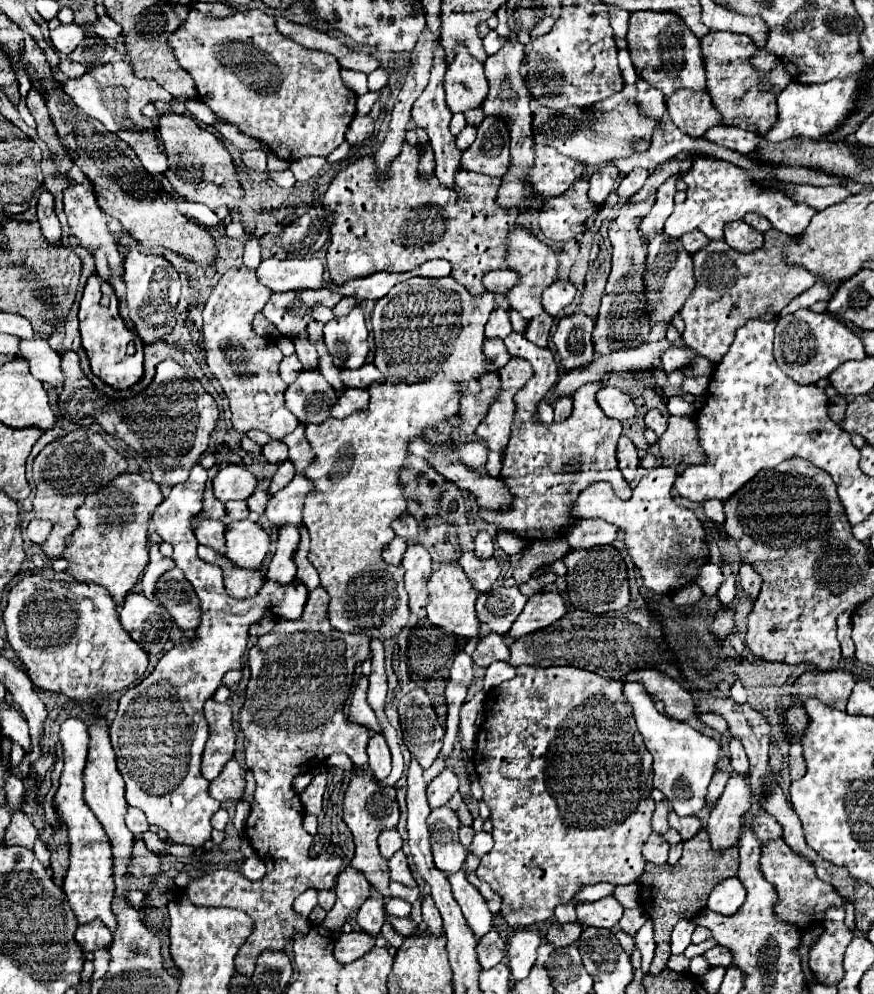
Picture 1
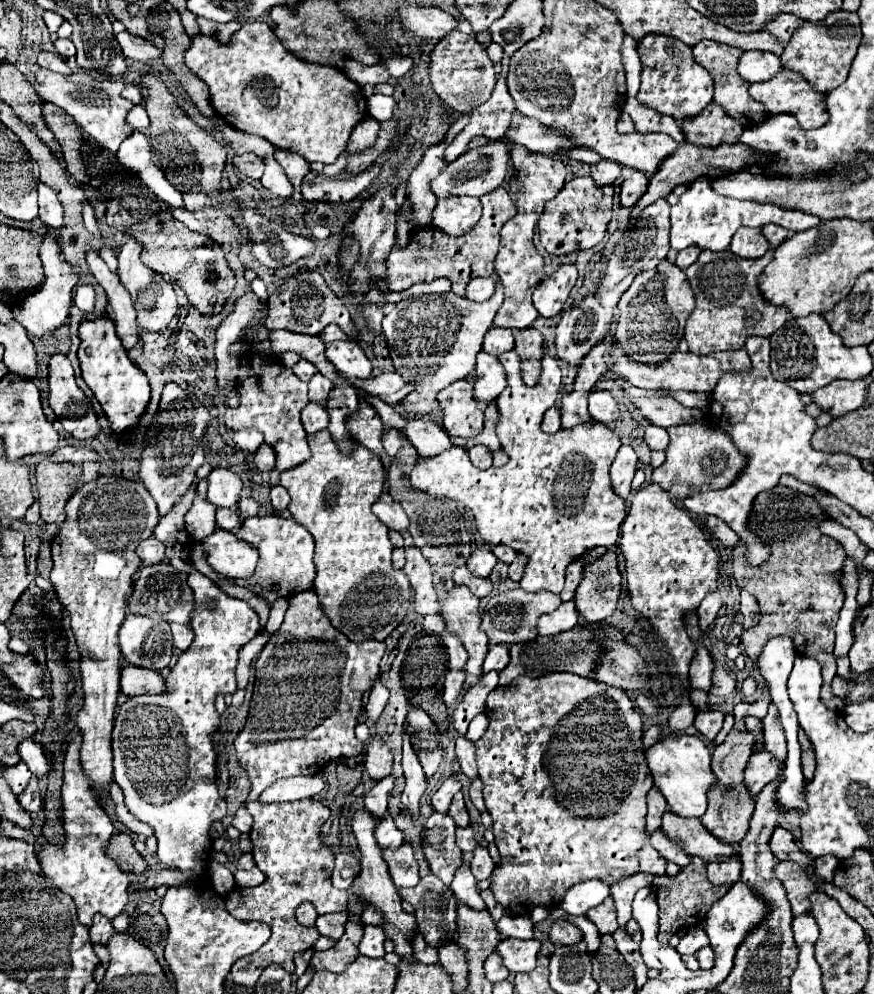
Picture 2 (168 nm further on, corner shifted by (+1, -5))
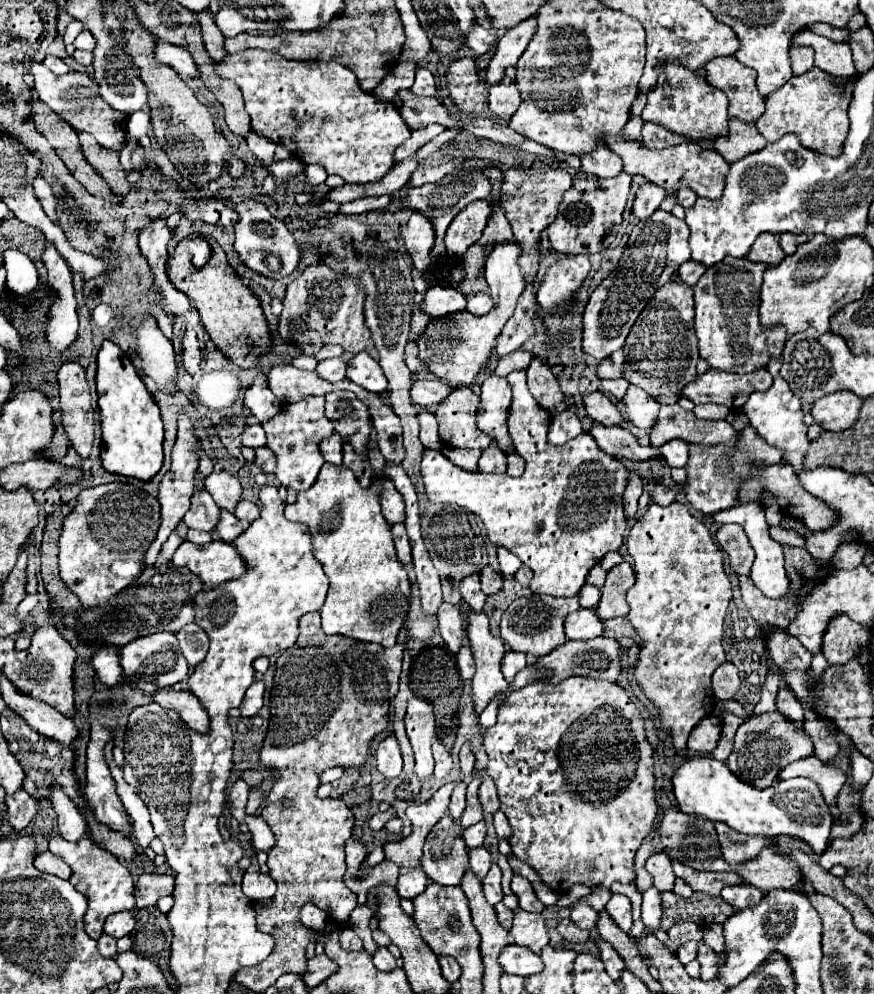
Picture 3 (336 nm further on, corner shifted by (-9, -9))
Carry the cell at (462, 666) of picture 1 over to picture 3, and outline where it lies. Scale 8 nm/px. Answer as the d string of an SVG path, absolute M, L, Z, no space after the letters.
M444 602L438 610L438 628L440 634L448 646L450 652L458 654L460 646L464 644L464 628L462 628L462 614L458 610L458 606L452 606L448 602Z

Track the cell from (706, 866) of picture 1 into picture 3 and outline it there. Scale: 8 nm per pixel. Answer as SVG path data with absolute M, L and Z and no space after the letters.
M662 892L662 908L662 930L670 930L680 922L696 922L704 928L710 924L724 924L724 920L736 912L736 908L720 896L704 892L694 892L686 900L678 898L674 892Z

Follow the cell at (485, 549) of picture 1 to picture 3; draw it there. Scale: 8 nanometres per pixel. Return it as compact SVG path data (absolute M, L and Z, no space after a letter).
M490 564L480 570L480 580L482 580L482 590L484 590L484 594L496 594L496 592L502 588L502 582L504 582L502 574L496 572Z

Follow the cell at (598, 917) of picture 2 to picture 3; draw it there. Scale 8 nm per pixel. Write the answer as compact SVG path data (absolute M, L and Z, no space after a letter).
M612 894L612 898L606 904L608 916L620 926L624 932L630 932L632 928L632 904L630 898L624 894Z

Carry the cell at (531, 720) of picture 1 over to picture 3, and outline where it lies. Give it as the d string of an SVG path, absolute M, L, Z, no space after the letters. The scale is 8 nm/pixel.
M572 676L566 678L558 684L550 684L544 680L536 680L528 686L524 686L518 692L508 694L504 704L498 708L498 722L494 728L488 728L484 732L484 748L488 754L488 774L494 778L494 784L498 788L498 800L500 800L500 810L506 814L510 826L512 826L512 836L510 836L510 846L512 852L532 866L540 880L556 894L566 894L570 886L574 884L584 884L584 886L596 886L604 884L610 886L612 882L622 882L628 884L636 878L634 872L634 854L640 848L642 840L650 834L656 814L658 814L658 804L656 804L656 778L654 778L654 760L652 760L652 746L646 740L646 730L644 730L644 720L638 712L638 708L632 704L624 688L620 688L614 682L606 680L590 680L590 678L580 678Z

